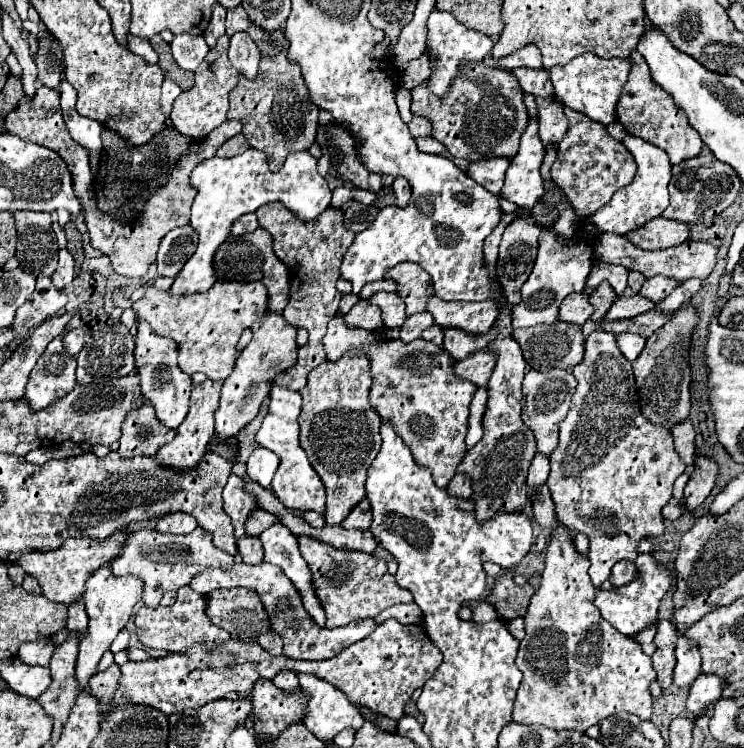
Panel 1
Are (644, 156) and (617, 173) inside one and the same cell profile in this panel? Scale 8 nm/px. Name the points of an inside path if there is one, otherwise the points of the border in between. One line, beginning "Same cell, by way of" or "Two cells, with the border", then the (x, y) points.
Two cells, with the border (600, 209), (603, 205), (609, 203), (617, 191), (630, 185), (630, 182), (633, 182), (637, 174), (637, 163), (635, 163), (633, 155), (622, 141)

